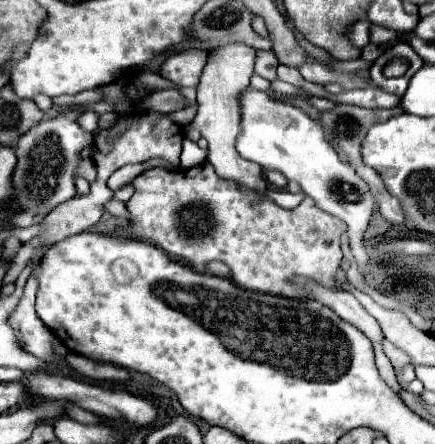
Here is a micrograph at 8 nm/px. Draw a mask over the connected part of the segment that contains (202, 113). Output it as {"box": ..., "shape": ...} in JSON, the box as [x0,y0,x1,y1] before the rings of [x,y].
{"box":[191,44,267,194],"shape":[[[227,44],[225,48],[217,48],[213,52],[213,60],[207,60],[201,86],[197,86],[197,114],[191,120],[191,126],[201,132],[201,136],[209,142],[209,164],[213,164],[215,172],[225,178],[247,186],[259,194],[265,194],[267,180],[263,178],[261,168],[257,164],[249,164],[249,160],[237,156],[235,140],[239,132],[241,112],[237,108],[237,92],[241,88],[249,88],[249,78],[253,76],[253,62],[255,62],[255,48],[245,44]]]}

